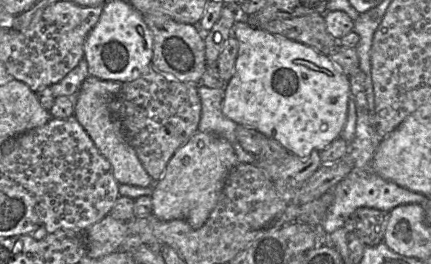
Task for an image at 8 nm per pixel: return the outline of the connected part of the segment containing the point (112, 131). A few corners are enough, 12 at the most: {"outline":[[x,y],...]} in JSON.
{"outline":[[88,76],[74,117],[119,184],[155,182],[119,120],[122,82]]}

